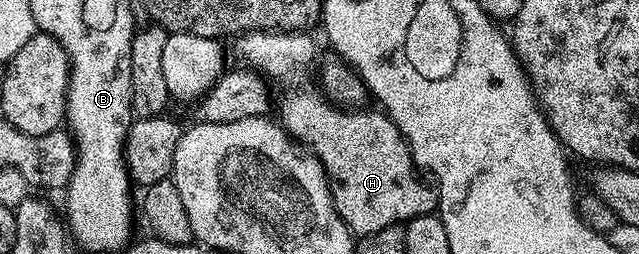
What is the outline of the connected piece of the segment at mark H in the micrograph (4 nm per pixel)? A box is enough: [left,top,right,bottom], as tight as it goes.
[237,31,439,237]

